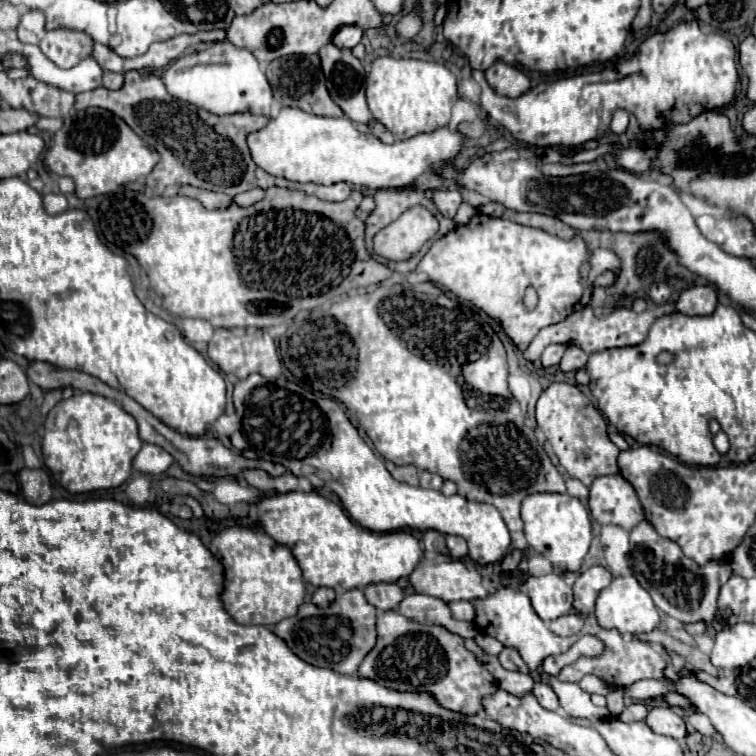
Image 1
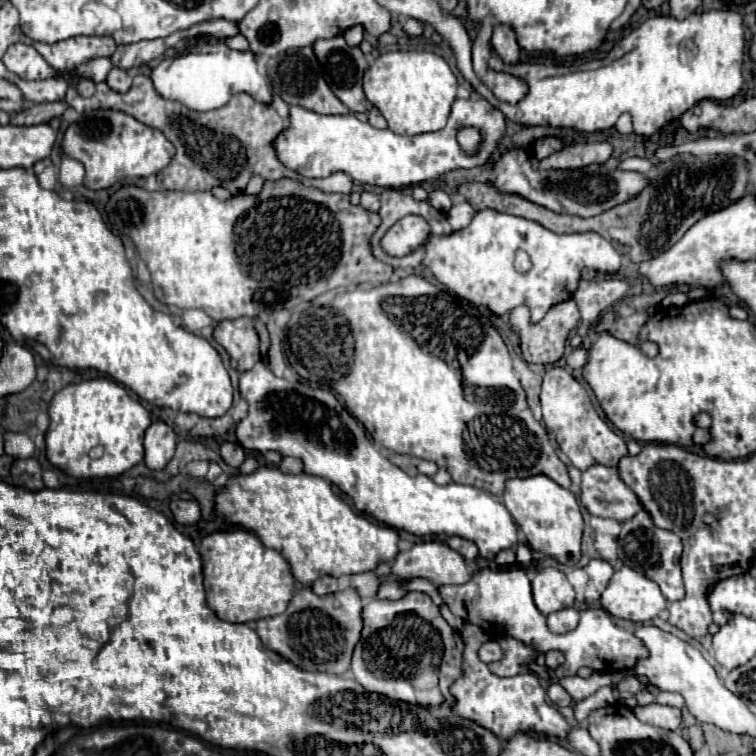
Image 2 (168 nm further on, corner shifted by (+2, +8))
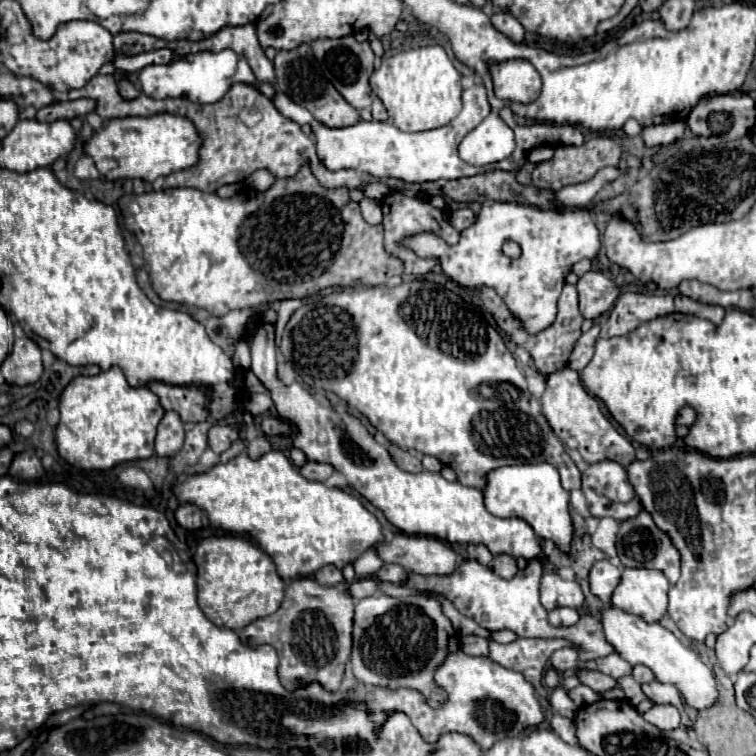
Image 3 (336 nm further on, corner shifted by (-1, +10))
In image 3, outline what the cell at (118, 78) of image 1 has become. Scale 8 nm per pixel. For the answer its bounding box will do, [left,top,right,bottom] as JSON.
[119,79,139,101]

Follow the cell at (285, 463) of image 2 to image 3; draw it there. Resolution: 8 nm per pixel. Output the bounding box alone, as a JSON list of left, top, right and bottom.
[299,461,333,481]

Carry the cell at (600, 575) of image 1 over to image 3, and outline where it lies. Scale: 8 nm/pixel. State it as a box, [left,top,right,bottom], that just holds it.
[589,559,621,603]

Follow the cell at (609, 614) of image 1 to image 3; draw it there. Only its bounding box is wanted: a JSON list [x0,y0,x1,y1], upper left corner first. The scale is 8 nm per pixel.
[611,569,671,623]

